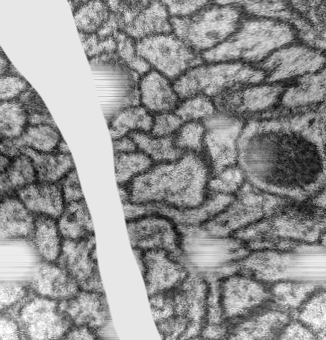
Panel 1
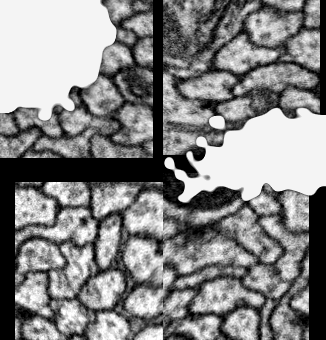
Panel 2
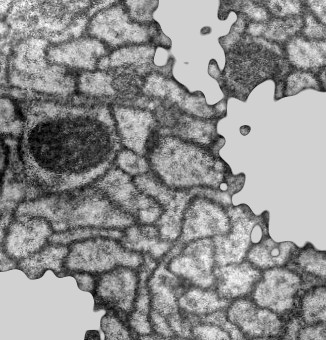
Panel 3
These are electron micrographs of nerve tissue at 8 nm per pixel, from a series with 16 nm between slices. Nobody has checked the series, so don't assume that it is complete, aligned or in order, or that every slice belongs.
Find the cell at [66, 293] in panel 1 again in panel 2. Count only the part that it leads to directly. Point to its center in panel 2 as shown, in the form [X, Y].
[107, 288]

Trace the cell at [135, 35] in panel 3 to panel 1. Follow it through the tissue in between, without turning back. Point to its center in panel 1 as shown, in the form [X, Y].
[259, 39]

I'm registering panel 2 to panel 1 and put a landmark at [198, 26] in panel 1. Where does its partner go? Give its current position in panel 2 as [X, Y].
[276, 25]

